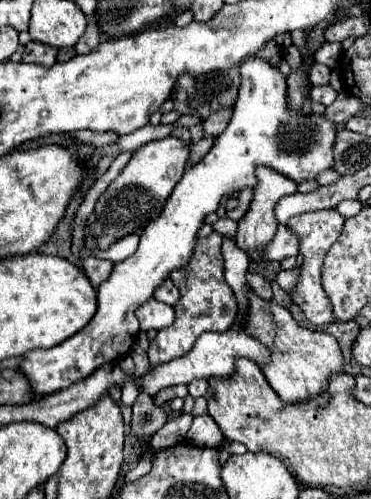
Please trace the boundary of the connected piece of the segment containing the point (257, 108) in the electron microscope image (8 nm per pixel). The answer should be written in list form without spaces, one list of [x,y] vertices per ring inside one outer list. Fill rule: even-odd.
[[[260,57],[246,59],[240,65],[240,75],[240,95],[228,127],[216,137],[214,147],[206,157],[186,169],[184,177],[168,197],[162,215],[142,231],[138,251],[126,261],[116,263],[108,281],[98,287],[98,311],[92,321],[60,343],[60,347],[36,349],[24,355],[20,369],[28,375],[32,389],[38,395],[66,389],[92,375],[100,365],[116,363],[130,353],[140,331],[138,319],[134,319],[136,307],[150,301],[154,291],[170,279],[172,271],[188,267],[204,217],[218,211],[224,195],[238,195],[242,189],[254,189],[258,167],[270,167],[296,183],[316,181],[318,173],[334,167],[336,123],[326,115],[304,115],[302,111],[292,109],[288,103],[286,79]]]

